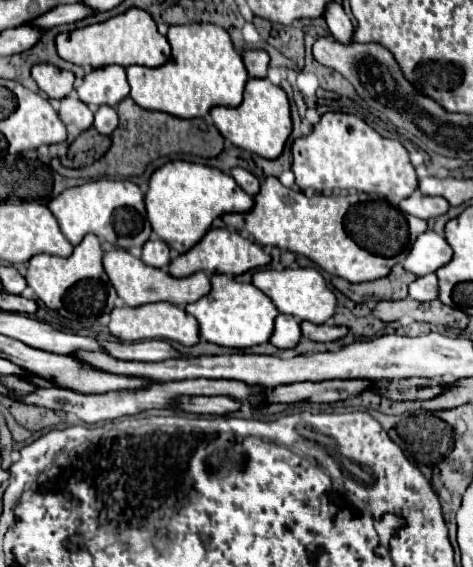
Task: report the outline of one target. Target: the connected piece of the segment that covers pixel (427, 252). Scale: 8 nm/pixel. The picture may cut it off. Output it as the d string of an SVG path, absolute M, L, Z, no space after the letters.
M425 231L417 237L411 253L405 259L405 269L423 277L435 273L453 257L453 249L447 239L435 231Z

